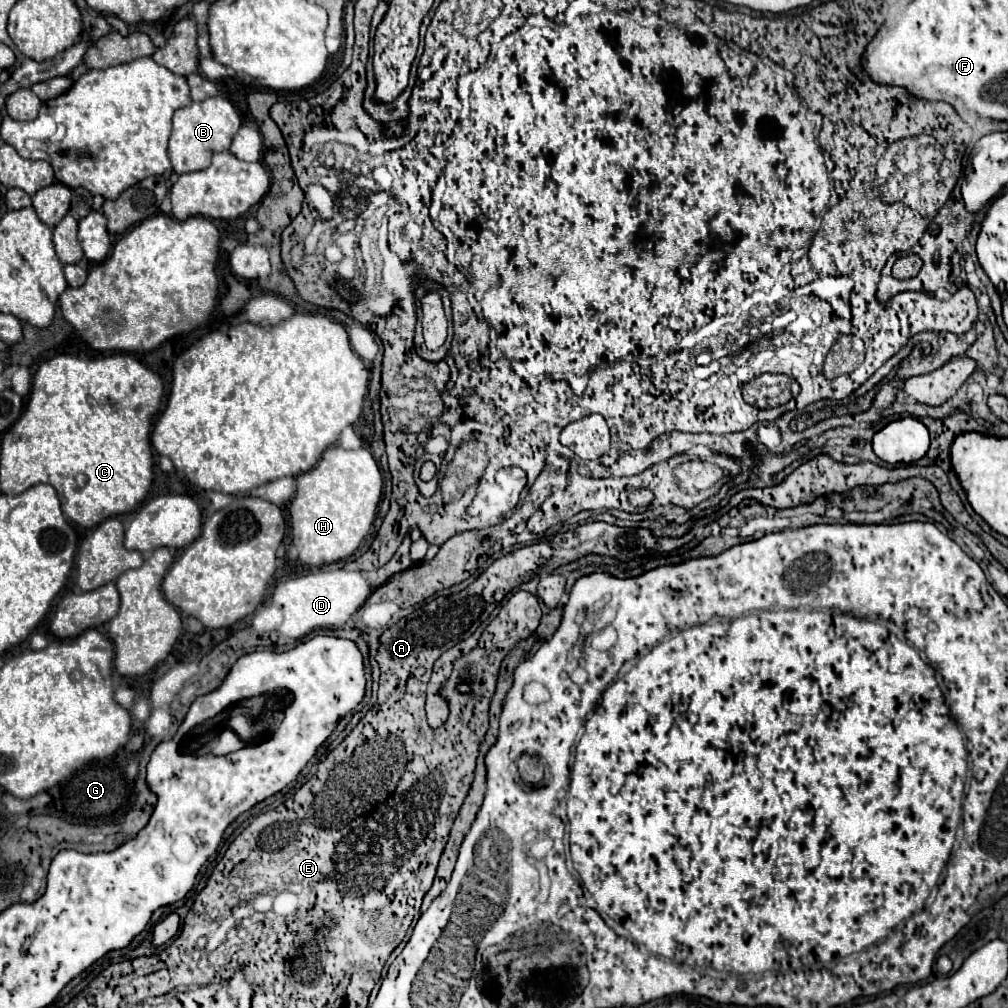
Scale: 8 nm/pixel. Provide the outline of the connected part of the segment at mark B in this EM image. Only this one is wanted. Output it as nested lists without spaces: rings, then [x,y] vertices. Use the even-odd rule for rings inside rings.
[[[218,93],[203,102],[179,108],[173,116],[173,132],[169,138],[169,160],[176,174],[197,172],[207,168],[211,156],[229,150],[229,144],[242,125],[242,117],[233,103]]]

